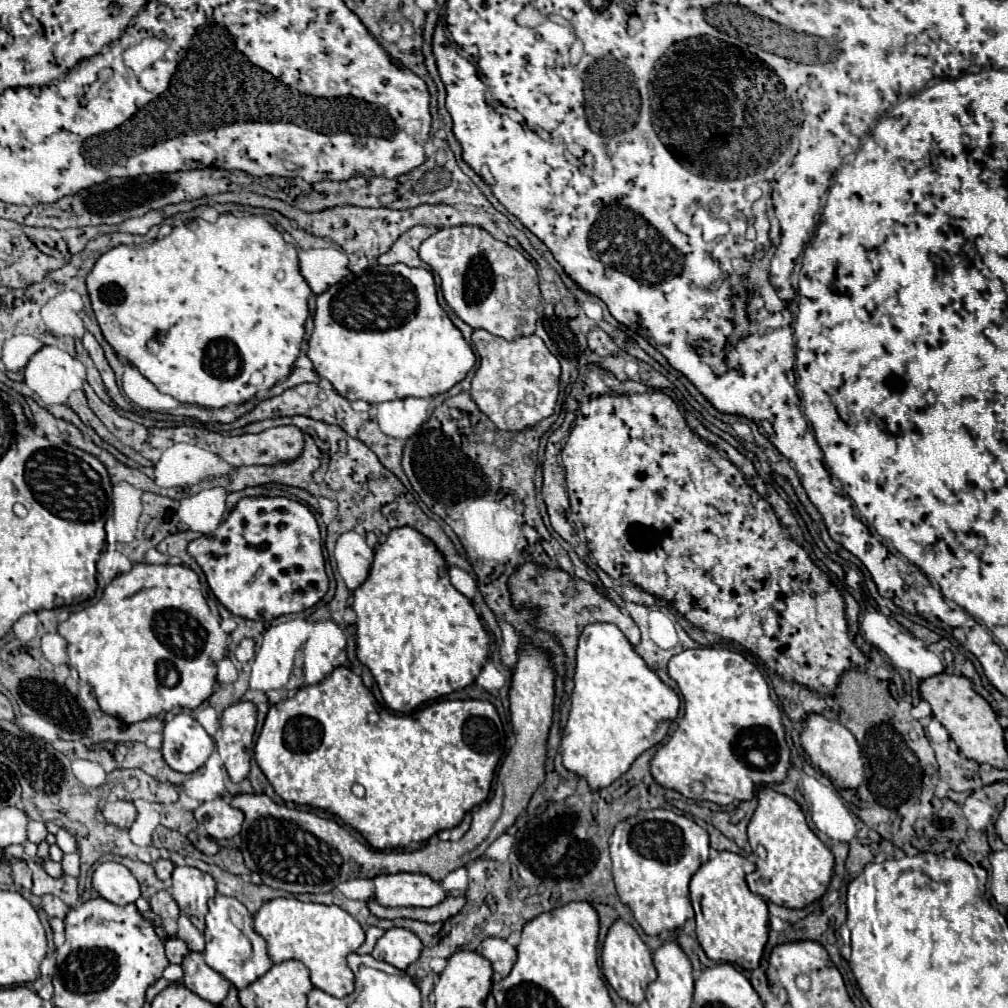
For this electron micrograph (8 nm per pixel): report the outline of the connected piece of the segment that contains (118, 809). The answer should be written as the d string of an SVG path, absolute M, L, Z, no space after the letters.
M116 800L116 802L106 802L102 808L102 816L106 822L116 824L120 828L130 828L130 824L136 818L136 808L128 800Z

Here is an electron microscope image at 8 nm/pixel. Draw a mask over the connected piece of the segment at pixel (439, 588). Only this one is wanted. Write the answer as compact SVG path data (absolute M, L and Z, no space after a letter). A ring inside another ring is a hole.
M408 526L392 530L386 542L376 548L368 578L352 592L350 608L356 614L356 656L376 678L388 708L396 712L410 714L428 700L470 686L488 660L488 632L470 600L450 584L448 564L432 540Z

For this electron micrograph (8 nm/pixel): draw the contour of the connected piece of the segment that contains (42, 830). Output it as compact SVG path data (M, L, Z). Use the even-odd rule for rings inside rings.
M40 822L40 824L28 824L28 840L34 842L34 844L40 844L42 840L46 840L46 826Z

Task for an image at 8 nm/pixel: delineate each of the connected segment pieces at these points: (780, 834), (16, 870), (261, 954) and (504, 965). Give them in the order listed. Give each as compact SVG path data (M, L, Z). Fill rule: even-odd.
M770 786L760 788L758 808L748 824L748 842L754 850L756 870L746 876L746 882L754 894L778 906L804 908L826 892L832 878L834 856L808 828L804 812L792 798L774 792Z
M14 860L12 862L12 878L16 886L22 886L26 890L32 888L32 878L30 878L30 870L26 866L24 860Z
M216 894L212 902L208 902L208 908L210 910L206 914L206 928L204 928L206 964L218 974L222 974L232 986L242 990L272 968L266 942L254 932L252 916L248 914L248 910L244 910L244 906L236 898Z
M486 938L482 942L482 954L486 960L490 960L492 968L494 968L494 982L498 982L498 978L504 978L510 974L514 962L516 962L516 948L512 944L508 944L508 940L502 938Z

